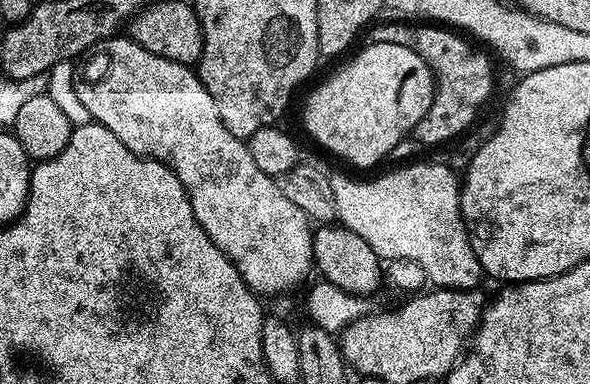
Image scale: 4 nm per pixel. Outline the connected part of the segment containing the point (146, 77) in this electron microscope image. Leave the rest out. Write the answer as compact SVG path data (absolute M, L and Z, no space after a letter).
M127 35L108 37L87 59L88 61L83 65L83 81L79 81L75 85L75 97L83 104L84 111L91 116L88 118L96 125L109 127L109 131L113 131L113 135L117 135L117 139L121 139L121 143L125 143L125 147L129 147L129 151L133 151L138 157L152 157L154 161L161 162L162 165L175 172L177 179L181 179L181 187L185 187L185 191L189 195L189 203L193 207L193 215L197 219L197 223L201 223L205 235L209 235L209 239L213 239L215 246L230 259L233 267L237 267L241 279L245 279L245 283L254 293L257 295L287 293L290 289L297 288L310 273L313 273L315 260L311 242L313 229L305 211L301 211L301 207L297 207L297 203L293 203L293 199L284 195L276 178L265 175L265 171L261 171L261 167L257 167L253 155L249 155L246 140L233 135L233 131L229 131L229 127L225 127L225 123L221 123L221 115L217 115L217 103L213 103L213 95L209 95L209 91L205 91L198 72L192 66L173 63L173 59L161 59L161 55L153 55L153 51L145 51L145 47L141 47Z

